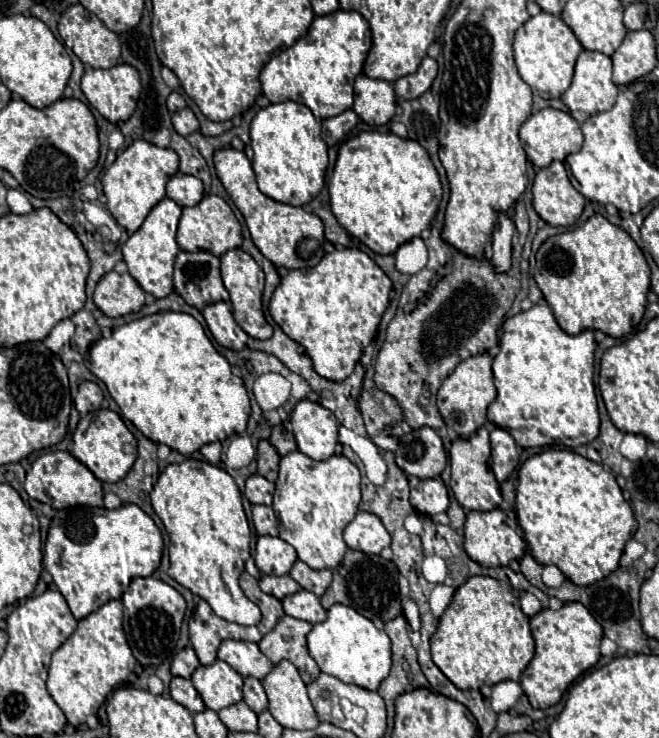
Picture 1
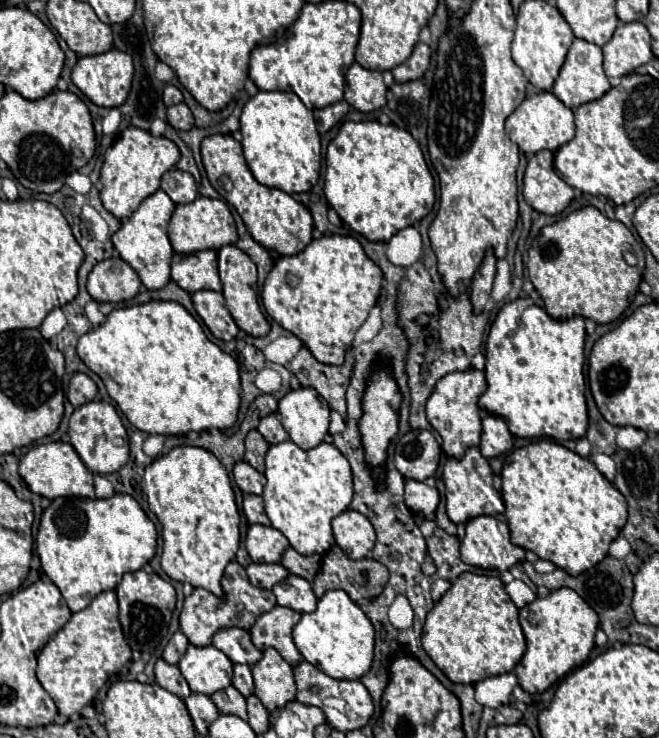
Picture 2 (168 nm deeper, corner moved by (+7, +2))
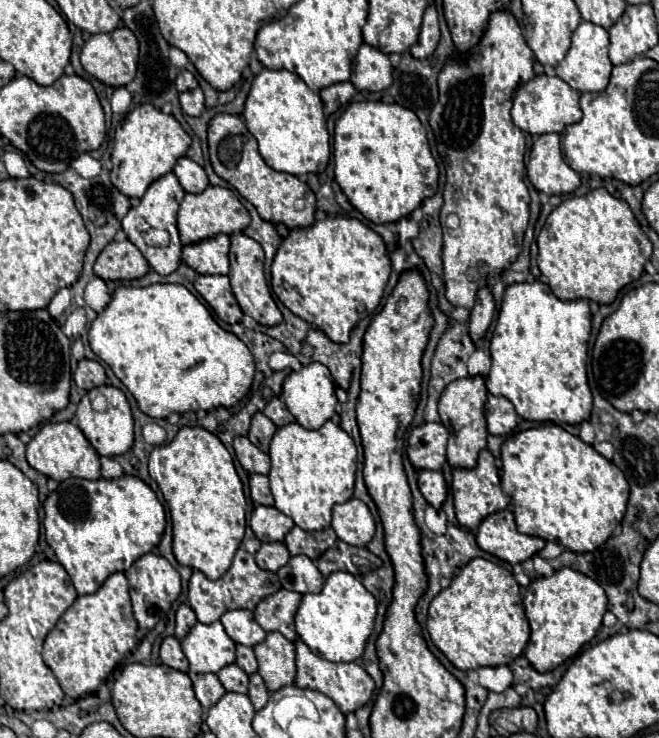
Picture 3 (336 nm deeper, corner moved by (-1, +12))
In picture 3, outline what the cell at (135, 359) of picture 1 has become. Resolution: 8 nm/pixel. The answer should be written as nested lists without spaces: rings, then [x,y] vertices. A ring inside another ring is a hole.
[[[150,284],[150,286],[144,286],[144,288],[134,288],[134,286],[118,286],[114,290],[114,296],[112,296],[112,302],[96,316],[96,320],[92,322],[90,326],[90,332],[88,332],[88,340],[90,340],[90,348],[94,350],[94,354],[98,358],[102,358],[112,370],[114,374],[122,380],[122,384],[132,392],[132,396],[136,398],[140,410],[152,418],[166,418],[170,416],[172,412],[178,412],[178,414],[184,414],[188,410],[210,410],[210,408],[218,408],[218,406],[236,406],[250,390],[252,386],[252,380],[254,380],[254,358],[248,350],[248,346],[232,332],[226,332],[224,328],[220,328],[216,324],[216,320],[212,318],[212,314],[208,312],[208,308],[182,284]]]

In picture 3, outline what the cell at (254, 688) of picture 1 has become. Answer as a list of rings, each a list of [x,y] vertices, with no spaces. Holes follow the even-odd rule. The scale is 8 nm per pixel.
[[[236,644],[236,664],[246,672],[246,674],[254,674],[258,670],[256,658],[254,658],[254,650],[242,644]]]

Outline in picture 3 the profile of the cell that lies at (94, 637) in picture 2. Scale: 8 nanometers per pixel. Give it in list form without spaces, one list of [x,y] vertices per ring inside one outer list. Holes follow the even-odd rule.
[[[114,572],[98,592],[78,596],[62,614],[58,624],[44,640],[42,658],[68,696],[78,698],[82,694],[92,694],[116,668],[116,664],[136,648],[136,630],[138,624],[132,614],[128,580],[122,572]]]

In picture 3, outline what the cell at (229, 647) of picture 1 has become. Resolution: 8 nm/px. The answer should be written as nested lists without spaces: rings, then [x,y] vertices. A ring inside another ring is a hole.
[[[228,610],[220,618],[222,626],[226,628],[226,634],[244,646],[256,646],[266,638],[264,628],[254,620],[254,614],[250,610]]]

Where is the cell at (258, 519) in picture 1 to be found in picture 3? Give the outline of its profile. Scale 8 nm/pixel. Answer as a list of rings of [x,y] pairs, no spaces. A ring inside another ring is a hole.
[[[264,474],[250,476],[250,496],[252,496],[254,504],[274,506],[274,498],[272,498],[270,486],[268,486],[268,476],[264,476]]]

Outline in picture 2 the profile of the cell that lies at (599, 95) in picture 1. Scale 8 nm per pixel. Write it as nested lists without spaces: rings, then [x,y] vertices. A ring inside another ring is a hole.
[[[576,38],[568,50],[566,62],[560,70],[560,76],[556,78],[552,92],[568,106],[568,108],[578,108],[586,102],[598,100],[602,98],[606,92],[610,90],[610,80],[602,70],[602,48],[598,48],[596,44],[584,42],[580,38]]]

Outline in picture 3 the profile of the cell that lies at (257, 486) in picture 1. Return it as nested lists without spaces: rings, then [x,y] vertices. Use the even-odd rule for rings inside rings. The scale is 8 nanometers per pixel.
[[[246,436],[234,438],[234,452],[242,468],[248,470],[250,474],[268,474],[270,456],[266,452],[260,452]]]

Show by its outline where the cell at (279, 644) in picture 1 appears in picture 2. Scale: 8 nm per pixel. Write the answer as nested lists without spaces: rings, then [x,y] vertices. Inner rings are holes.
[[[274,606],[270,612],[262,614],[256,624],[250,630],[252,642],[258,650],[266,650],[266,648],[276,648],[278,654],[290,664],[296,666],[300,662],[304,662],[302,654],[296,650],[296,644],[292,640],[292,628],[296,626],[296,622],[300,620],[300,614],[290,610],[290,608],[282,608],[282,606]]]

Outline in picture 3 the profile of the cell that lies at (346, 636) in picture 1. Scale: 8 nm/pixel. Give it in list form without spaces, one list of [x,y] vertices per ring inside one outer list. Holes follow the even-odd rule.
[[[332,572],[318,594],[304,594],[296,612],[298,638],[330,662],[354,662],[362,656],[376,618],[376,600],[350,572]]]

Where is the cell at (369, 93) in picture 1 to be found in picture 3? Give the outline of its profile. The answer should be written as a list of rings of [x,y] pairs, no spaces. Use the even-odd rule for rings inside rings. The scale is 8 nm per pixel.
[[[362,44],[353,61],[350,82],[358,90],[380,92],[392,84],[392,64],[384,52]]]

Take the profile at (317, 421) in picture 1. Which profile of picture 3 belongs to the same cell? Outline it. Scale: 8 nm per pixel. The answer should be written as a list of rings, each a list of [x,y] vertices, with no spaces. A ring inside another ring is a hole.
[[[320,362],[302,366],[302,370],[298,370],[298,372],[290,372],[282,384],[280,398],[286,402],[290,414],[296,418],[296,422],[308,430],[318,430],[326,420],[330,420],[332,414],[336,412],[336,404],[338,404],[332,376],[330,376],[328,368]]]

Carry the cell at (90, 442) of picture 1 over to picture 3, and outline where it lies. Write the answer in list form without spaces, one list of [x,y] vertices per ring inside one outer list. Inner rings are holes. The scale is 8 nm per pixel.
[[[98,386],[94,390],[90,390],[78,404],[76,410],[76,420],[78,428],[84,432],[84,436],[90,440],[90,444],[96,448],[96,452],[100,456],[118,456],[124,454],[134,443],[134,419],[130,412],[130,404],[126,400],[126,394],[114,386]],[[94,392],[102,392],[108,398],[108,410],[106,412],[94,412],[90,408],[90,396],[94,396]]]

